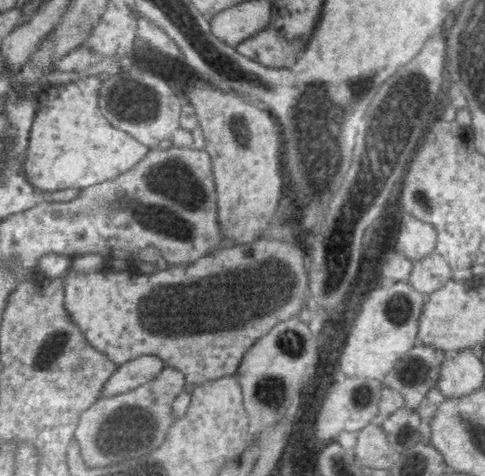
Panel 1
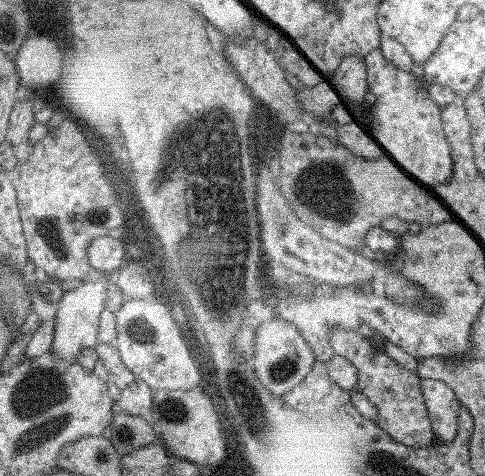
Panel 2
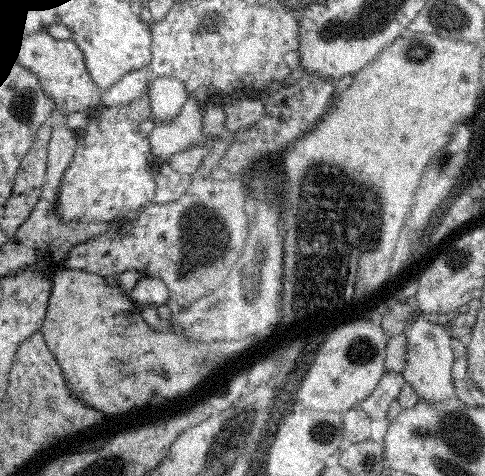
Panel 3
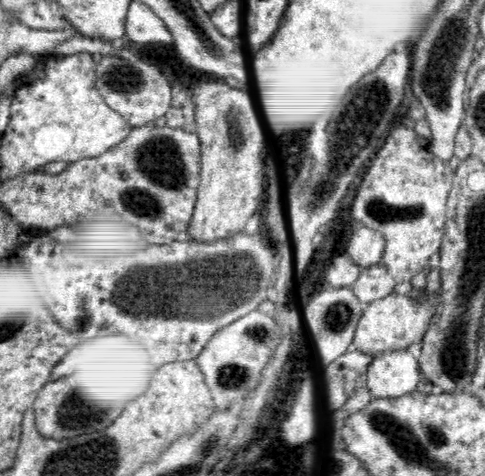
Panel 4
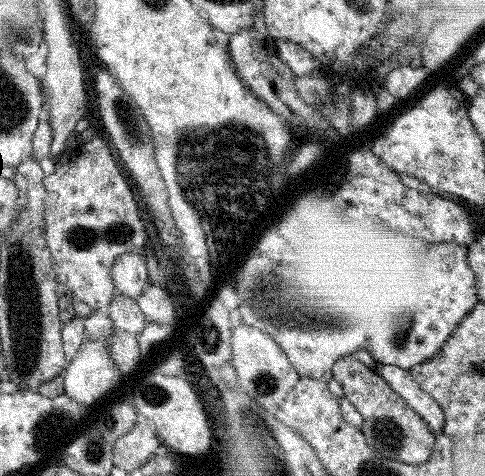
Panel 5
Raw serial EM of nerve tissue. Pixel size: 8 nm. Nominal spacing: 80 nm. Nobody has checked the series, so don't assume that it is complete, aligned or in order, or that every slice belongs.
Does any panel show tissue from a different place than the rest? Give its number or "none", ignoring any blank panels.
none

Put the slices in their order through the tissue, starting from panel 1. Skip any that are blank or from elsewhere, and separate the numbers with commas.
1, 4, 5, 3, 2

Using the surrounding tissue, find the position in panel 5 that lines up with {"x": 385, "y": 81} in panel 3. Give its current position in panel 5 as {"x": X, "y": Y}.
{"x": 190, "y": 42}

